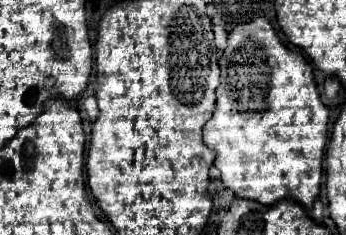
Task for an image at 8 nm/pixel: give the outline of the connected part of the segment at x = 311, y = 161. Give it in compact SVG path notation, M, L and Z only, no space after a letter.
M263 17L247 23L237 23L227 37L227 47L221 55L221 85L217 87L217 103L213 117L203 127L203 141L217 151L215 167L221 171L221 181L237 197L253 199L263 205L273 205L283 197L293 197L311 211L319 195L323 175L323 151L327 143L329 109L323 105L317 91L311 63L295 49L281 43L273 25Z

